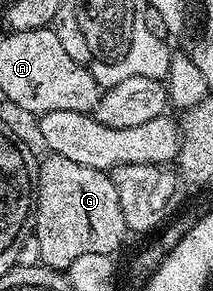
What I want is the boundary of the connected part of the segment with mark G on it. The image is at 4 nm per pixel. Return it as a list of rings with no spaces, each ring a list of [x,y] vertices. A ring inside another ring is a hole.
[[[47,153],[46,159],[38,162],[36,175],[36,201],[32,206],[32,234],[40,244],[38,253],[41,265],[51,270],[65,271],[79,256],[88,252],[114,254],[128,238],[124,212],[120,212],[120,196],[116,196],[116,186],[112,184],[109,173],[96,168],[84,168],[76,160],[64,160],[64,156]]]

